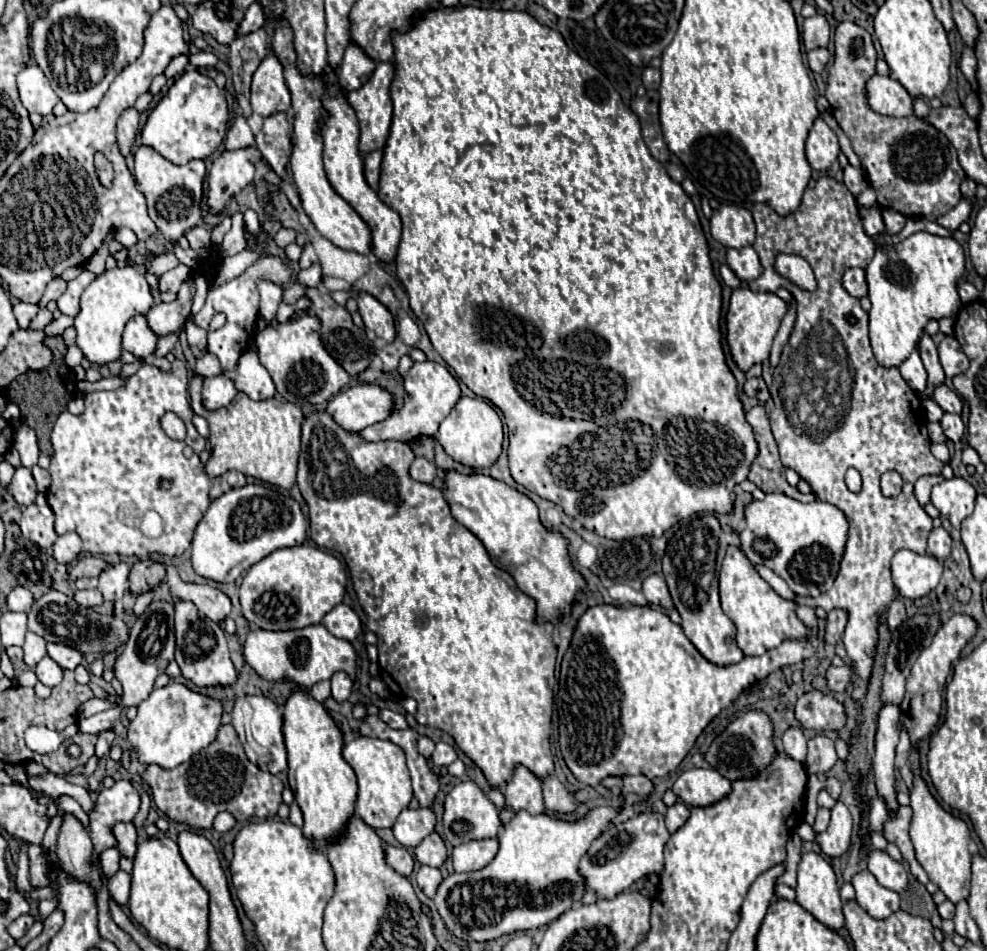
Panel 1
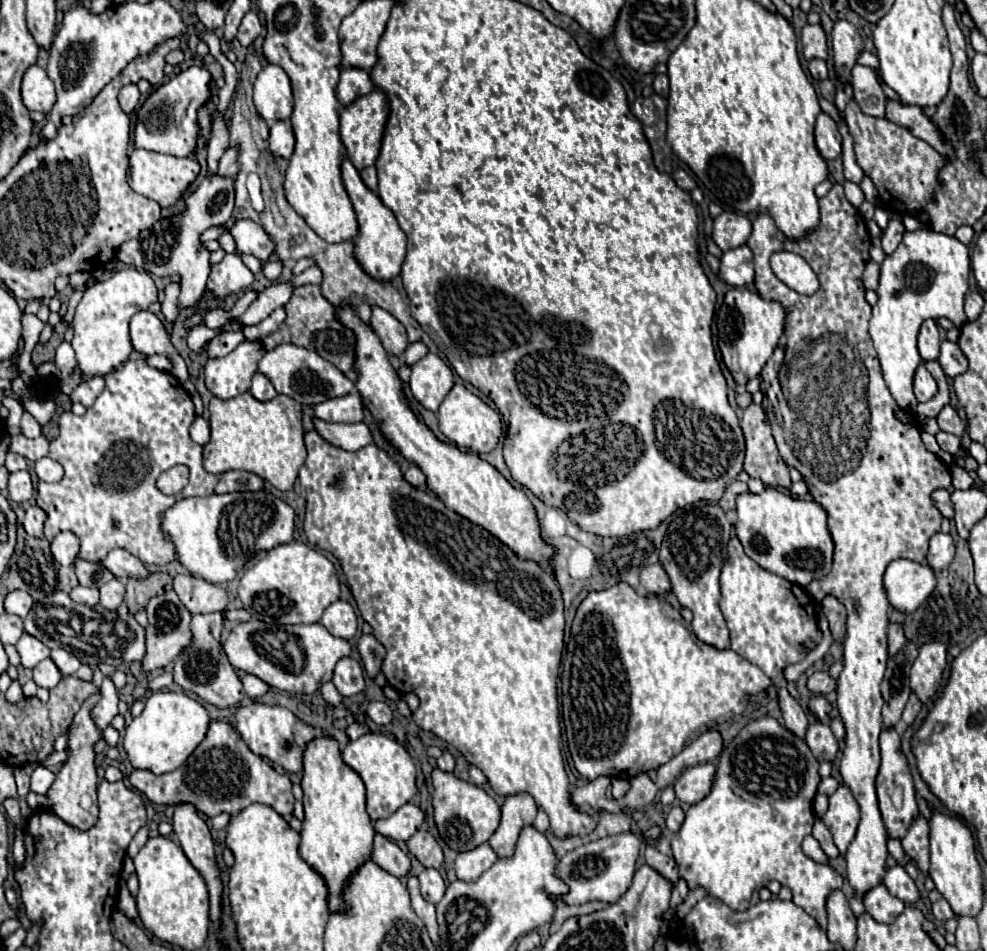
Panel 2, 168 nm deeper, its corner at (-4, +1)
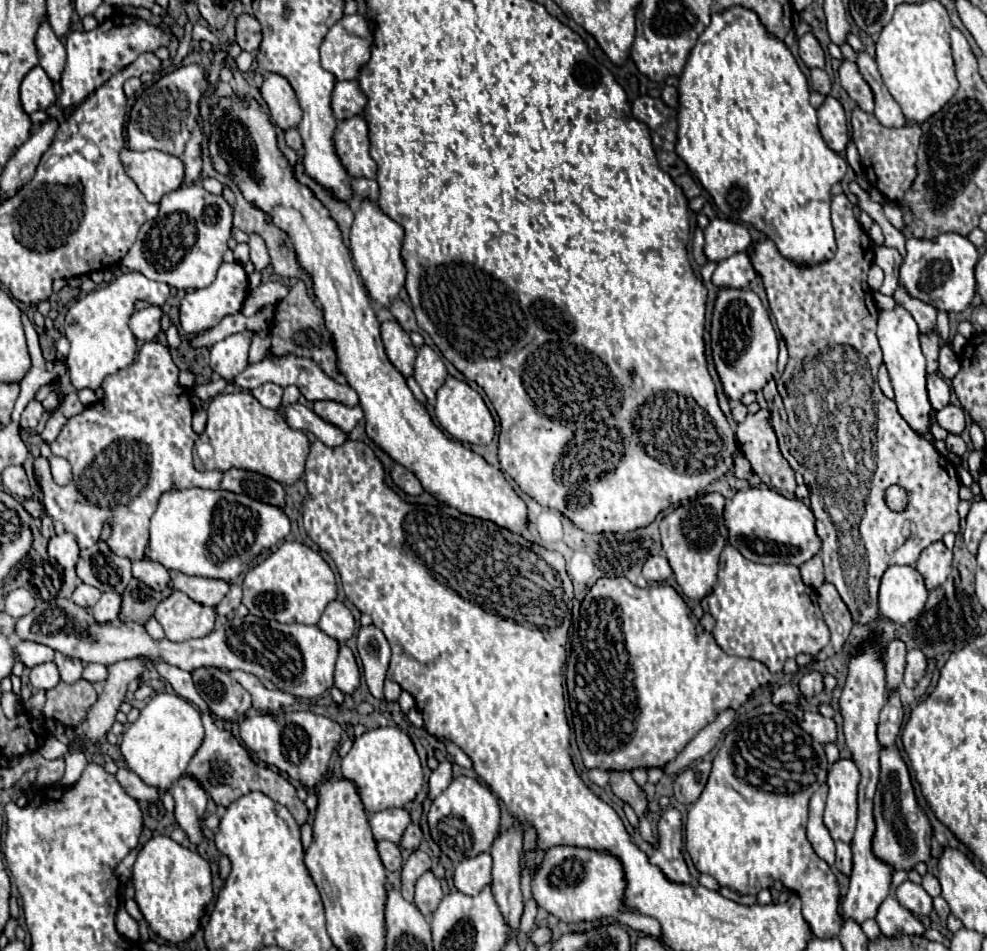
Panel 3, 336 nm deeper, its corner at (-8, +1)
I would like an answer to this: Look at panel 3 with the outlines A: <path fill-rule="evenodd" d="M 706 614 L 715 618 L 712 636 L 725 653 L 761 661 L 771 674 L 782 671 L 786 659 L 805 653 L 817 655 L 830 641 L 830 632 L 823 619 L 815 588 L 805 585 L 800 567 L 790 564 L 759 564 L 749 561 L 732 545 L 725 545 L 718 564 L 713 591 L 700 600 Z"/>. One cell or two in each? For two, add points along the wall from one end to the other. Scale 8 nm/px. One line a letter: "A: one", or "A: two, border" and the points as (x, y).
A: one

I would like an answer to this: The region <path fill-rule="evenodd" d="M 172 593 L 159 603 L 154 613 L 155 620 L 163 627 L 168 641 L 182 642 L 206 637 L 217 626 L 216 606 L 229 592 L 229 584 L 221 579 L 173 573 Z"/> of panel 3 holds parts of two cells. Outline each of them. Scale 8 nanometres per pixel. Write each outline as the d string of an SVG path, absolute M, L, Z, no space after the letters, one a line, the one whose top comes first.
M173 573L172 590L187 594L196 604L216 607L229 592L229 584L221 579Z
M172 590L172 593L159 603L154 616L155 620L163 627L165 638L168 641L182 642L206 637L217 626L215 620L218 614L216 607L196 604L196 601L191 600L187 594Z

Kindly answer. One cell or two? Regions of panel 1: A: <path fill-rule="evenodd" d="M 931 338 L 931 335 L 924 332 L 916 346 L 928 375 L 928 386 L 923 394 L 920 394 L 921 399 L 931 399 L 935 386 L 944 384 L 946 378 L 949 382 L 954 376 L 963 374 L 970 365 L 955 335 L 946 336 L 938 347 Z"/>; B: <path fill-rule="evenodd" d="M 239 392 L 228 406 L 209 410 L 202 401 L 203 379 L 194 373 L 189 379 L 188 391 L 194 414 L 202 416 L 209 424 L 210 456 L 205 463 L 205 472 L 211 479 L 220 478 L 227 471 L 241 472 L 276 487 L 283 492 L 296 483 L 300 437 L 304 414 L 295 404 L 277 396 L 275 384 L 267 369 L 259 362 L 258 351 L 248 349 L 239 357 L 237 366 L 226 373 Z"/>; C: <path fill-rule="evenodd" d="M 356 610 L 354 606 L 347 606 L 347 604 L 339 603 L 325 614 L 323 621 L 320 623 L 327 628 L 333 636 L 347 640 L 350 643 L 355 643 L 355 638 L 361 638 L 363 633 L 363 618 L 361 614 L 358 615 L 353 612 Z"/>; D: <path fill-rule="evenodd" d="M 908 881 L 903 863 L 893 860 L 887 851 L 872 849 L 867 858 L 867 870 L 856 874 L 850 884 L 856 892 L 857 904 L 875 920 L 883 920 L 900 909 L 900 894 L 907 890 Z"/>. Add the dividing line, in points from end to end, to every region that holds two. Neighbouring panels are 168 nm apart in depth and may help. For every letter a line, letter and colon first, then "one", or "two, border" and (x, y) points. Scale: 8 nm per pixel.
A: two, border (938, 347), (938, 359), (946, 377)
B: two, border (239, 391), (246, 393), (256, 400), (276, 396)
C: one
D: two, border (868, 868), (868, 871), (882, 885), (899, 894)

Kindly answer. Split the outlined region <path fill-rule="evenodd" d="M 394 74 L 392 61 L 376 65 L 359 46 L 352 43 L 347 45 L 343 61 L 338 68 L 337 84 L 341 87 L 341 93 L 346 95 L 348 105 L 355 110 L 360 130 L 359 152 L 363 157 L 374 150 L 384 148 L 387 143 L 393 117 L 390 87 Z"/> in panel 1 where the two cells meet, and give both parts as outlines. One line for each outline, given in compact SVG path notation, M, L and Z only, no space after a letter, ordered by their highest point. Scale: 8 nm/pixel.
M349 43L338 68L337 84L341 87L341 93L346 95L364 86L375 67L375 62L372 62L359 46Z
M392 61L383 62L376 65L375 71L371 73L368 82L346 94L347 103L355 110L356 118L359 124L359 152L364 157L365 155L384 148L387 143L392 117L393 103L390 95L390 87L394 78L394 67Z

